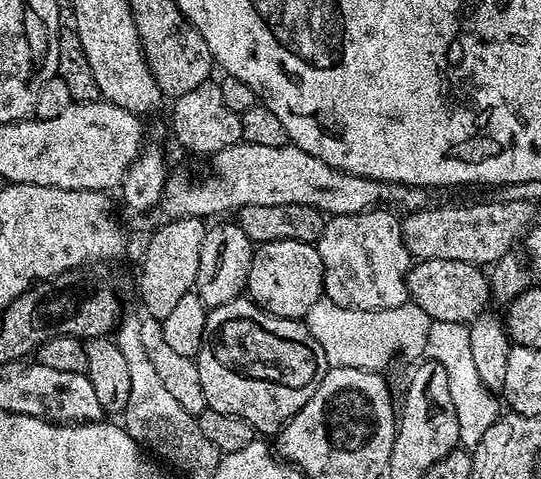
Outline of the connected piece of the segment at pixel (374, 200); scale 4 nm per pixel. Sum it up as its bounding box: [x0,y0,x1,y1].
[159,141,426,220]

